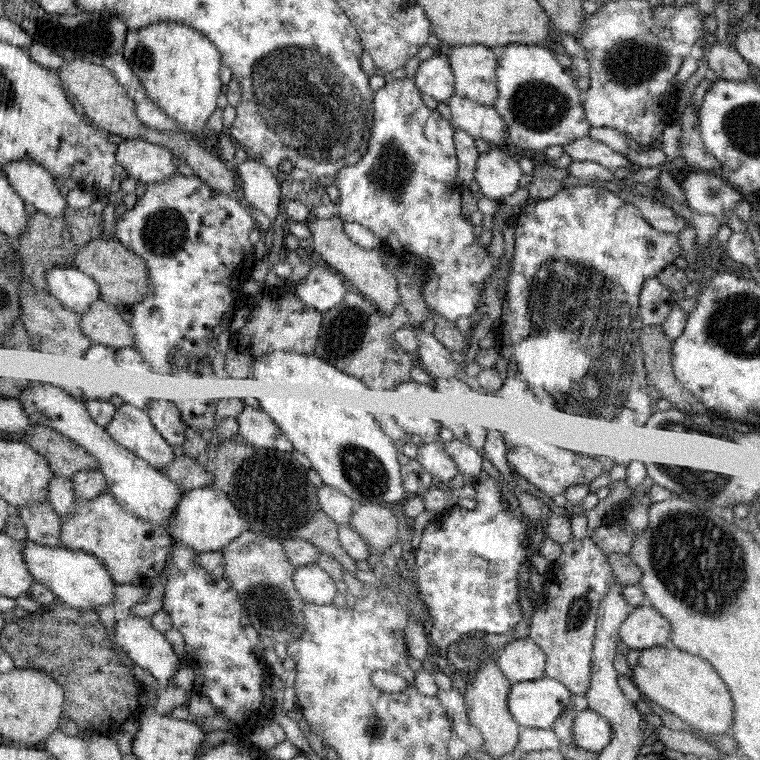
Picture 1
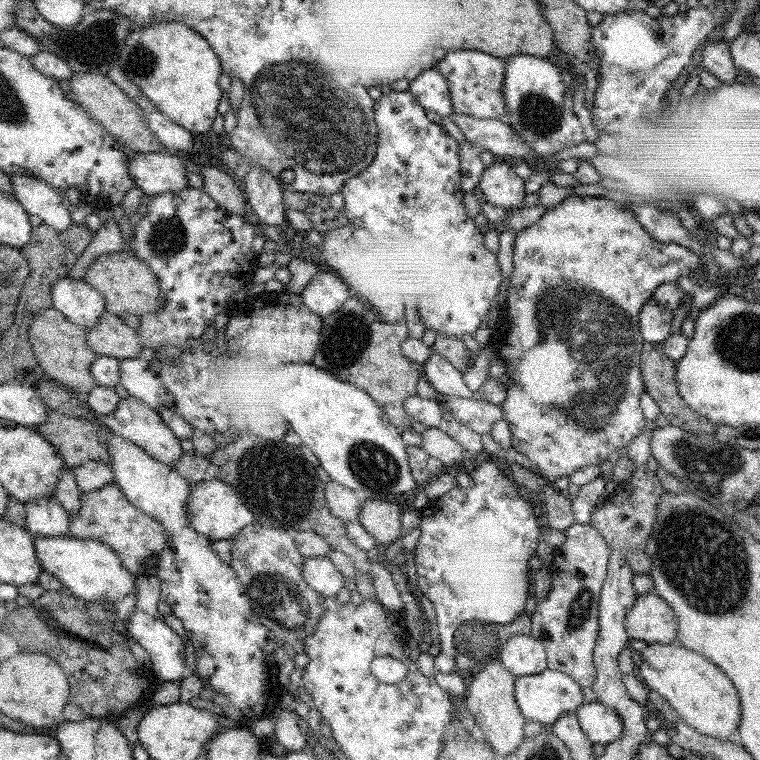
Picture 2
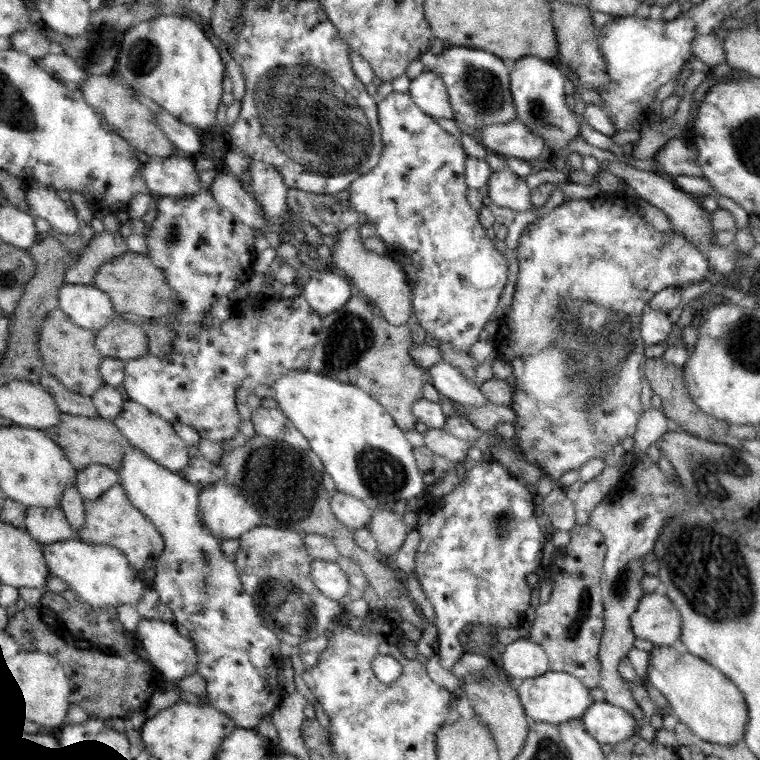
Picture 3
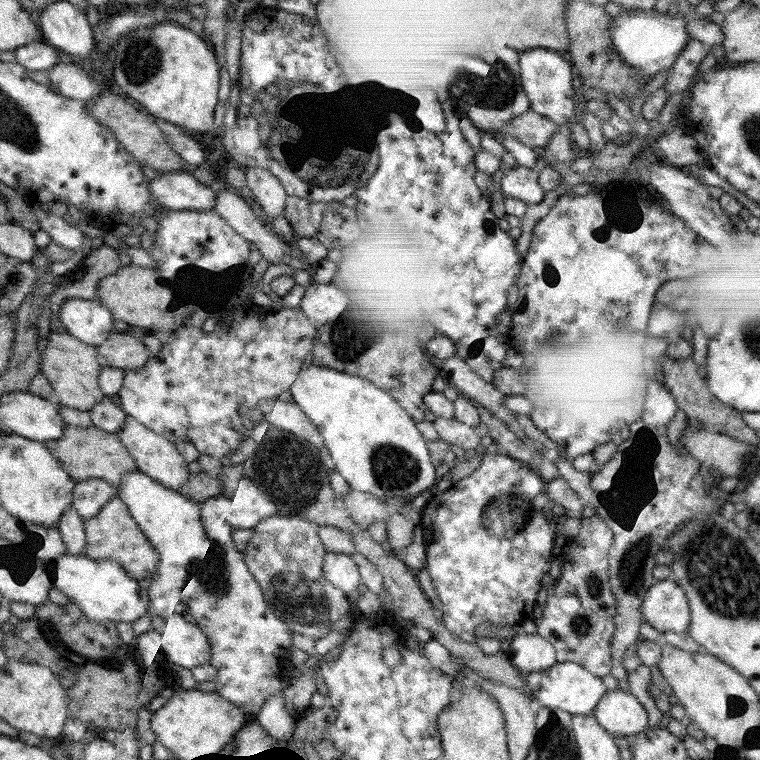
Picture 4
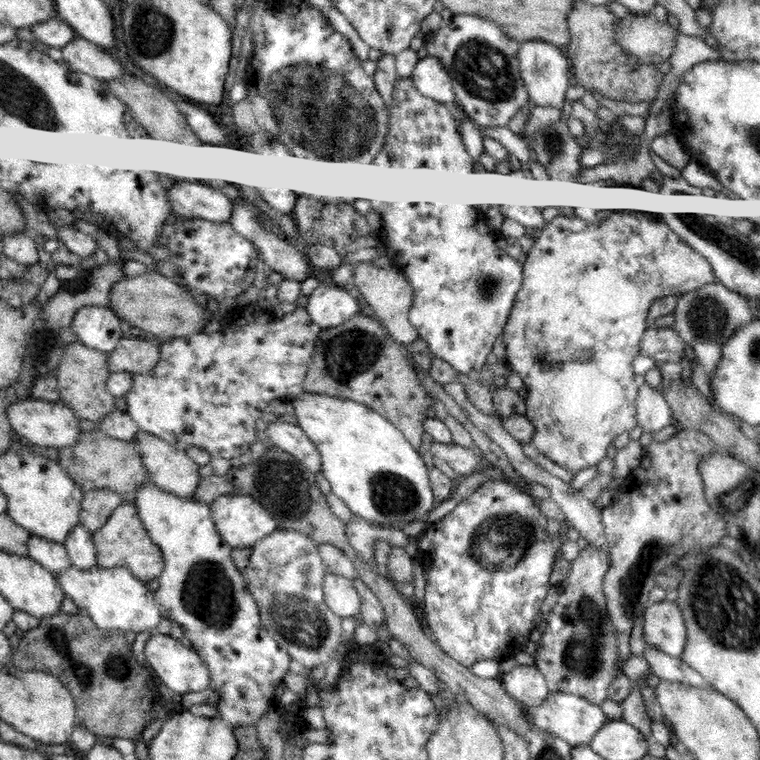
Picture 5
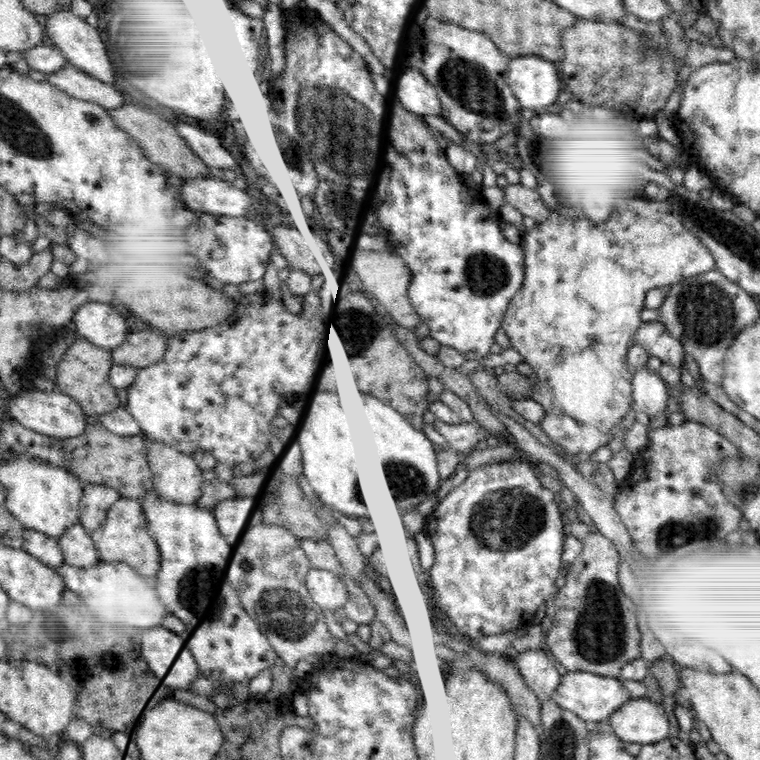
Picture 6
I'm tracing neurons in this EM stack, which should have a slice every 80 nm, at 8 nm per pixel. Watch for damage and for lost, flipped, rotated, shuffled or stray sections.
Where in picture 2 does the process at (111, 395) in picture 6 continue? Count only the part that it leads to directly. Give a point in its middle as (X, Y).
(62, 347)

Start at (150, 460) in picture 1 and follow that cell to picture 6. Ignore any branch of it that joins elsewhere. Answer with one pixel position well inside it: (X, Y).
(177, 480)

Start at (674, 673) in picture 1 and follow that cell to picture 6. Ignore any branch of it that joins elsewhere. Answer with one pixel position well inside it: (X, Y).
(740, 720)

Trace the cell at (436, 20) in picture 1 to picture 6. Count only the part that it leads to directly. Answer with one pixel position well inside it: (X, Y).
(498, 1)

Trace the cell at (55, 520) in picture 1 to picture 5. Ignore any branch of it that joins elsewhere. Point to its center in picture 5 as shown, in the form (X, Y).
(55, 557)

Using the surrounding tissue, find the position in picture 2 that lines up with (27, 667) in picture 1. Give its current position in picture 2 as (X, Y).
(29, 652)

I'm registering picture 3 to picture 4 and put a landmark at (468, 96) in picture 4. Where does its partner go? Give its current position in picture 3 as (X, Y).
(474, 85)

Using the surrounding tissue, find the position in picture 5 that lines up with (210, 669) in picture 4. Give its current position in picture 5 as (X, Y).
(203, 693)

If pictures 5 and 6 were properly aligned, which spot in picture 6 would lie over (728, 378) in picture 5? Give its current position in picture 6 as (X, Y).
(727, 372)

